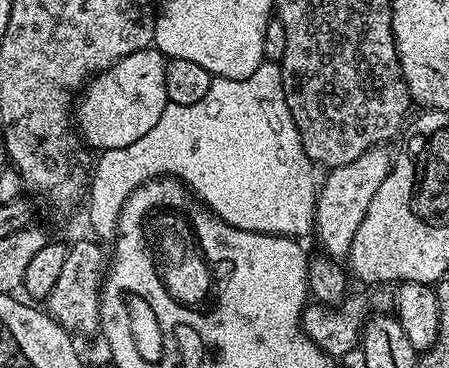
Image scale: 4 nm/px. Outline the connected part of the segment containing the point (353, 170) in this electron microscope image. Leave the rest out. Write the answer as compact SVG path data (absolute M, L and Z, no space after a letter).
M377 146L366 150L366 154L358 154L354 162L346 162L346 166L338 166L327 173L328 176L319 185L316 193L316 222L314 237L320 243L319 251L329 258L347 257L350 246L354 242L354 234L358 234L358 226L366 214L366 206L370 206L370 198L374 198L378 186L386 178L392 166L392 156L387 147Z

